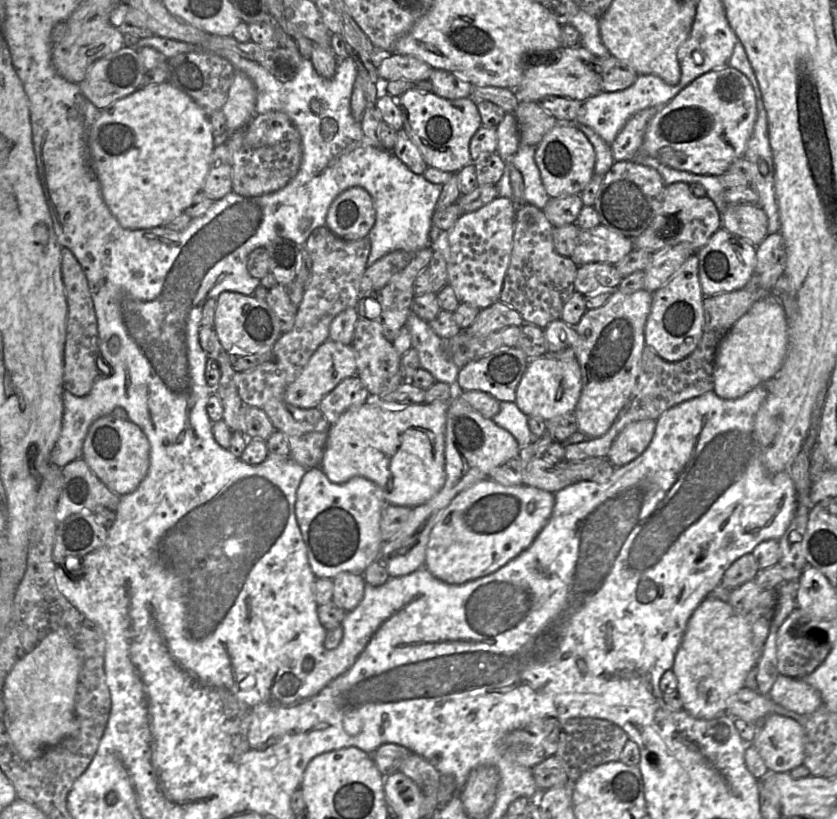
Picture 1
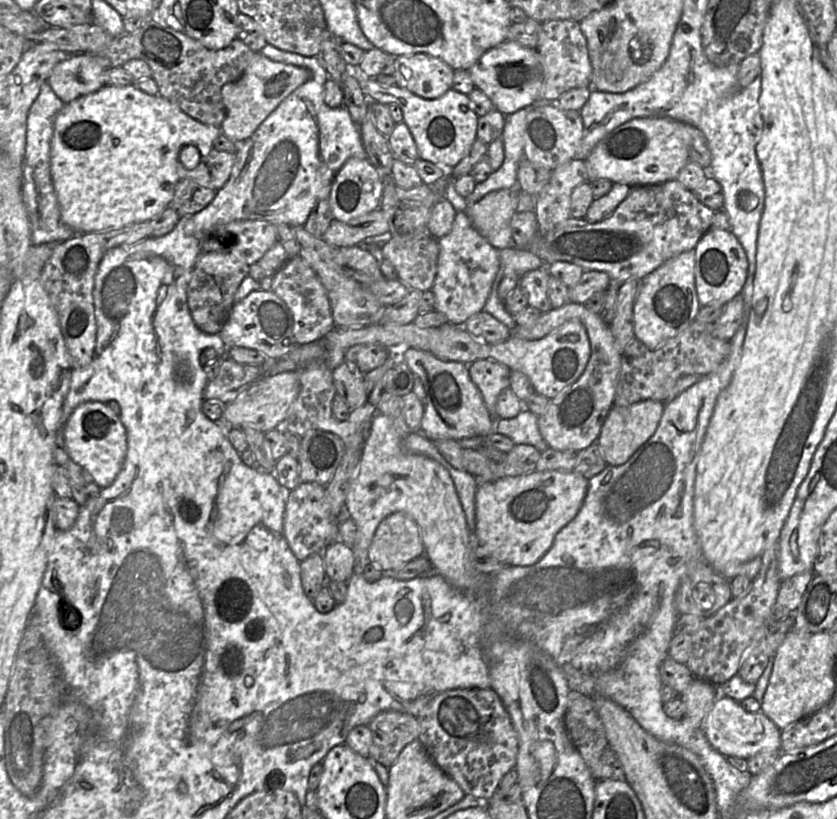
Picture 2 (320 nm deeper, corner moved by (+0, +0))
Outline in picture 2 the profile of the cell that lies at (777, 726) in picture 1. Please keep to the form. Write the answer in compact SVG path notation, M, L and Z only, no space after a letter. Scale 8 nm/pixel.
M720 695L708 712L703 730L710 745L725 757L749 759L764 751L781 751L781 730L762 711L747 712L741 705Z

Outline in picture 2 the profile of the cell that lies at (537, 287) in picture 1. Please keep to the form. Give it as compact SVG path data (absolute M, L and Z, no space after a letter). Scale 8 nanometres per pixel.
M542 266L524 274L519 282L519 285L527 292L528 305L539 309L542 313L553 308L548 296L550 276L548 267Z

